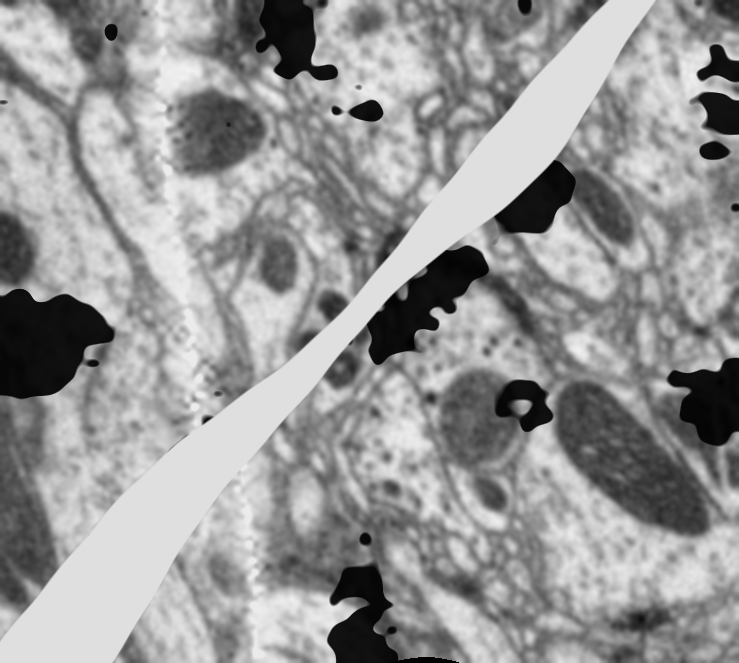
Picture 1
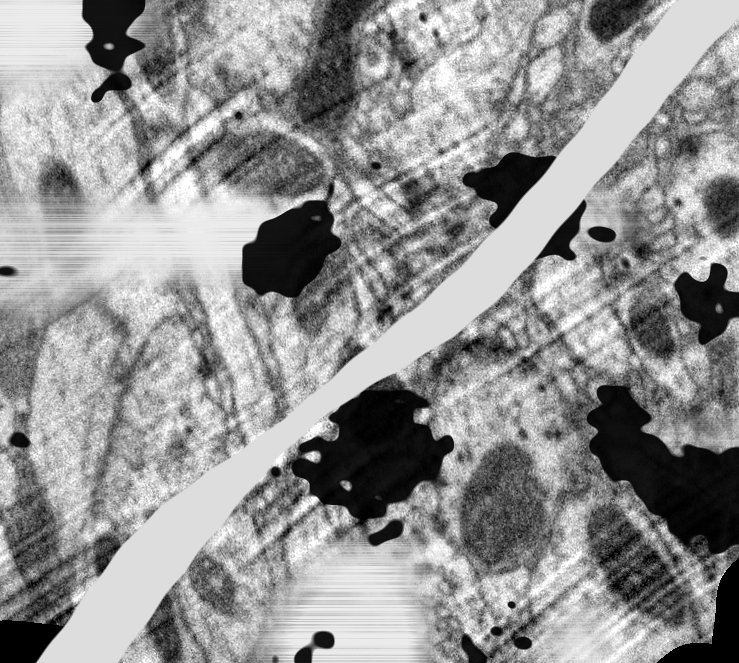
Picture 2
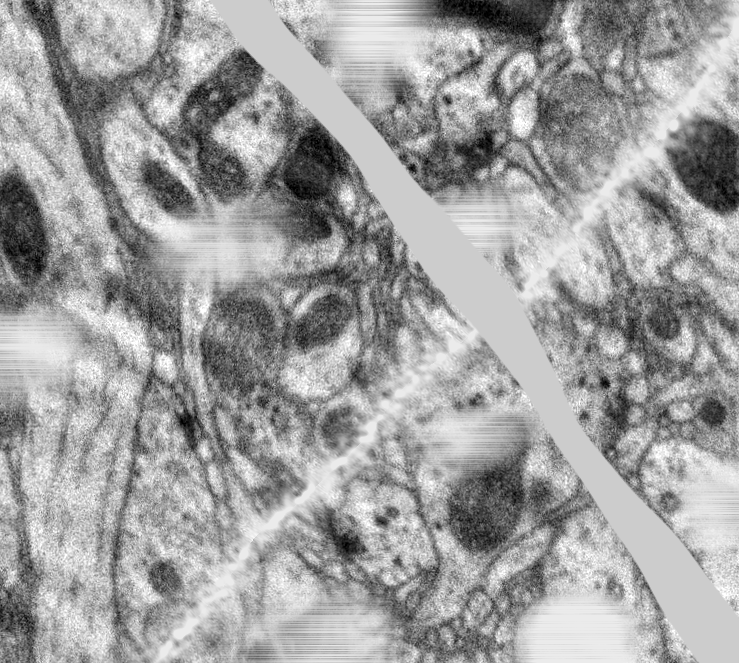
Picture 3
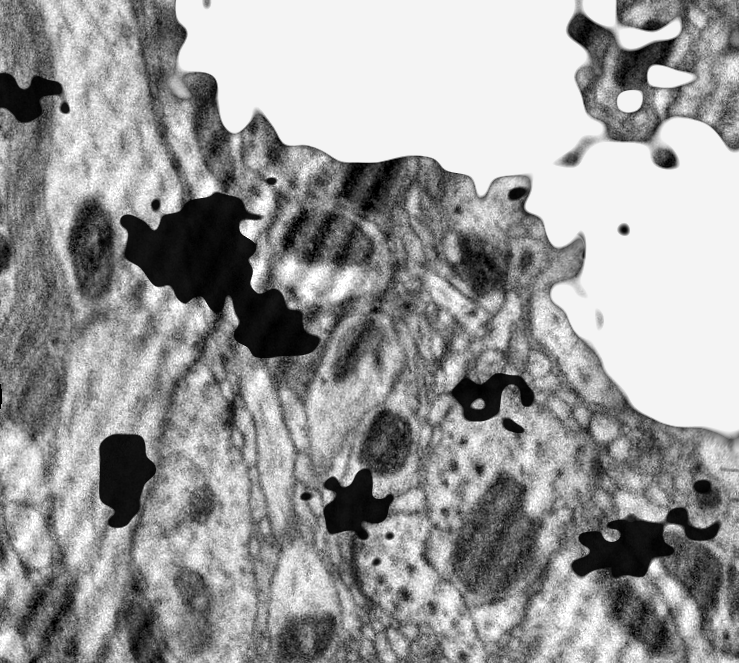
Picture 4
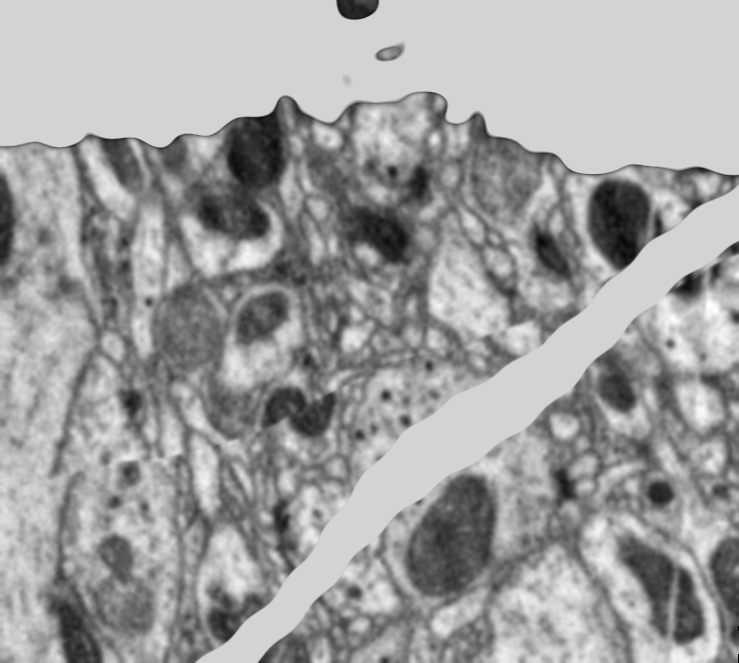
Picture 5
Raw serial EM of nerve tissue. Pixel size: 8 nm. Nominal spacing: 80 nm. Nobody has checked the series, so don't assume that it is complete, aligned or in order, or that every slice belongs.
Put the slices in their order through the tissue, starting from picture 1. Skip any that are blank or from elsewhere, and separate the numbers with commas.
1, 2, 4, 5, 3

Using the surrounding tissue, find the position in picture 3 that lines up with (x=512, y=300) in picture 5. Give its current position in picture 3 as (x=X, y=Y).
(x=606, y=242)

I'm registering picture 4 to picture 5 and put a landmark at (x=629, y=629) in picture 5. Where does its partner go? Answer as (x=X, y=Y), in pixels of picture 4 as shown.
(x=678, y=634)

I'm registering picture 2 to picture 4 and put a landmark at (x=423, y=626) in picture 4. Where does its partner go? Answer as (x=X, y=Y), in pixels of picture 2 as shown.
(x=440, y=605)

